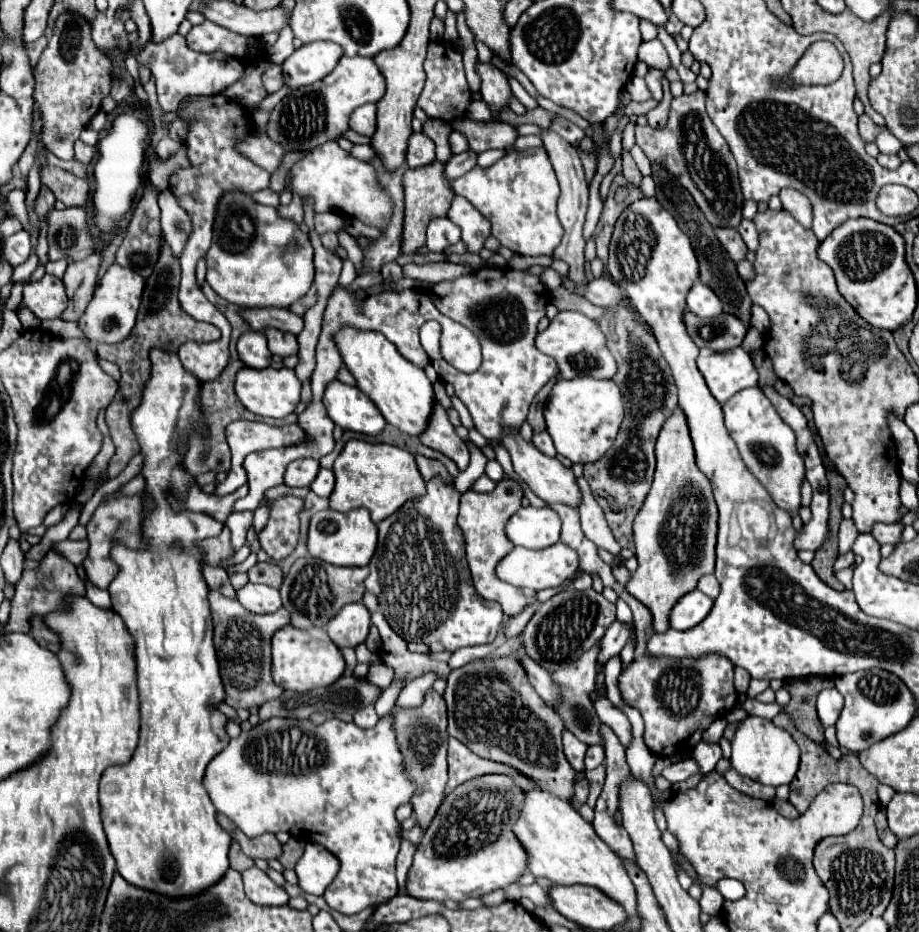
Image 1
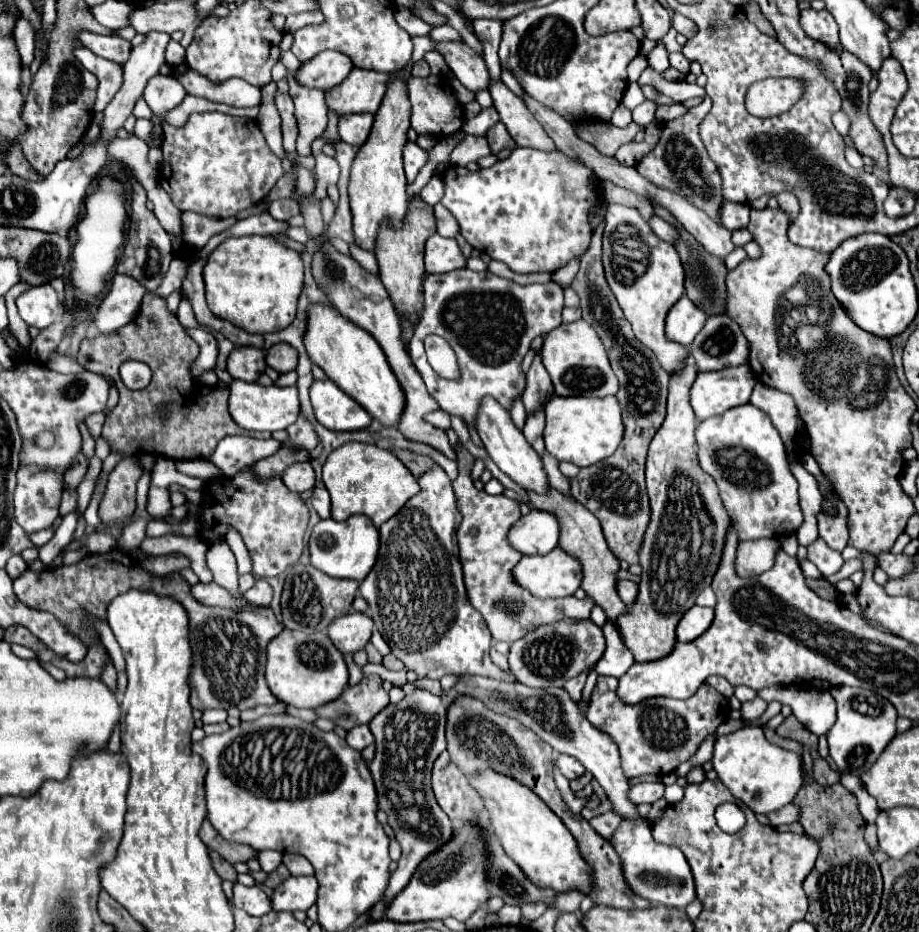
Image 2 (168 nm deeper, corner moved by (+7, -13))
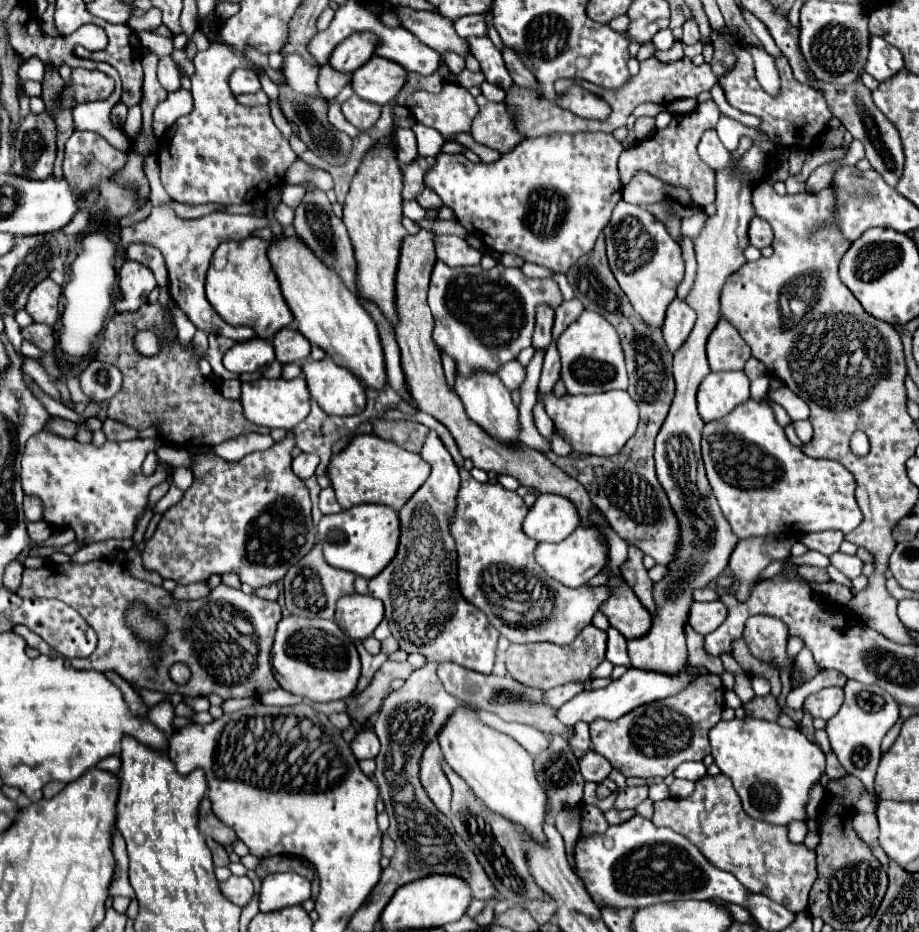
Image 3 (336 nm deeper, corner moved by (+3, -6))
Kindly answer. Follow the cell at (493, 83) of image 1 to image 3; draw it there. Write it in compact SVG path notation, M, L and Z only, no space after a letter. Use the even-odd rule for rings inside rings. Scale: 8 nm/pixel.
M397 5L395 11L401 27L417 35L425 45L435 47L435 51L439 53L445 53L451 49L461 57L467 55L467 43L465 39L459 39L459 35L455 35L453 21L443 19L441 15L431 11L415 11L403 5Z

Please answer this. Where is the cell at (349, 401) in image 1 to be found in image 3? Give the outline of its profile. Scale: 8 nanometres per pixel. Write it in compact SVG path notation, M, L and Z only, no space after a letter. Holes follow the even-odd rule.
M325 357L321 361L307 359L303 363L303 375L307 381L307 387L311 391L311 397L317 401L317 405L327 413L327 415L357 415L365 409L365 393L359 383L359 379L345 367L339 367L333 363L331 357Z

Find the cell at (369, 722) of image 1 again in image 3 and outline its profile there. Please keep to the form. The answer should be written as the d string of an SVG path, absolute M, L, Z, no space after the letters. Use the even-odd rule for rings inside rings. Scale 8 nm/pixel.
M359 731L355 741L351 743L351 751L355 753L357 761L361 759L375 759L379 753L379 739L373 731Z

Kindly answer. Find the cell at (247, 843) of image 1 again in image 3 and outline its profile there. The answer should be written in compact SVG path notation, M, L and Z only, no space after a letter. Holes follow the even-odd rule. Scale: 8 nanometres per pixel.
M205 797L199 805L199 831L205 835L205 837L213 837L217 843L221 845L231 845L237 837L235 837L235 831L231 831L225 823L221 823L213 811L211 811L211 803L209 799Z

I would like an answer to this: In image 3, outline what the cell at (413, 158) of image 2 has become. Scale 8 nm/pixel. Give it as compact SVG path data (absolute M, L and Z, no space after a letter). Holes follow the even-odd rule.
M393 127L395 131L395 149L397 149L397 159L399 163L411 163L411 159L417 157L417 139L411 129L403 127Z

